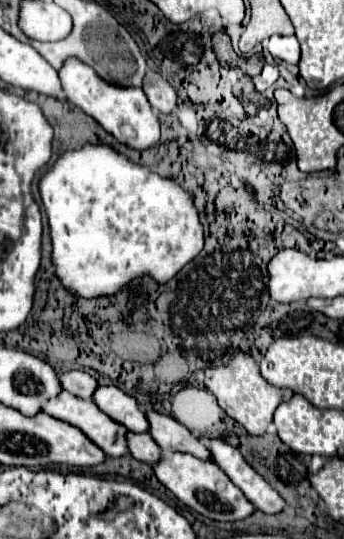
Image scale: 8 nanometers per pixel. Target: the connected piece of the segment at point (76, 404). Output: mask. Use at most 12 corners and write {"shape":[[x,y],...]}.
{"shape":[[63,390],[43,412],[77,426],[107,456],[127,454],[127,428]]}

